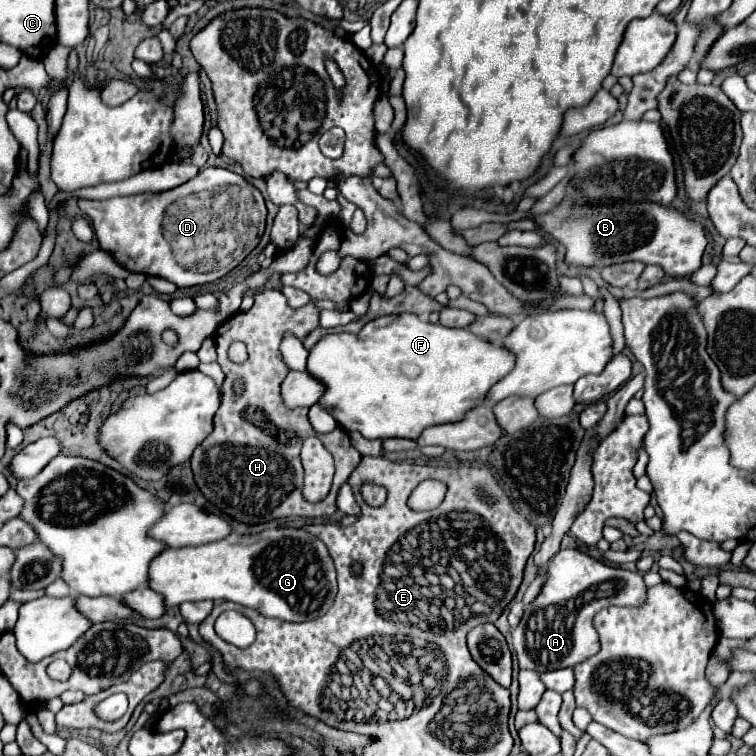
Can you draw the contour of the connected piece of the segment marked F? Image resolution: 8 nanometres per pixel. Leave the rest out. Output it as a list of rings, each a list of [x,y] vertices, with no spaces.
[[[400,313],[400,315],[382,315],[370,323],[364,325],[364,329],[360,329],[358,335],[354,333],[328,333],[324,335],[312,349],[310,349],[310,355],[308,355],[308,361],[306,361],[306,371],[312,373],[312,377],[316,377],[322,385],[324,385],[324,397],[320,397],[318,405],[328,409],[332,413],[332,417],[336,419],[336,423],[346,431],[346,433],[354,433],[358,431],[362,437],[366,439],[390,439],[390,437],[404,437],[404,439],[418,439],[420,433],[426,429],[426,427],[432,427],[432,425],[440,425],[440,423],[452,423],[452,421],[460,421],[460,417],[464,417],[464,413],[468,409],[472,409],[474,405],[482,403],[484,395],[488,393],[488,389],[500,381],[506,373],[510,373],[514,365],[514,357],[512,353],[504,351],[502,347],[494,347],[490,345],[488,341],[472,335],[468,329],[450,329],[450,327],[444,327],[440,323],[428,323],[428,321],[422,321],[418,315],[412,315],[412,313]]]

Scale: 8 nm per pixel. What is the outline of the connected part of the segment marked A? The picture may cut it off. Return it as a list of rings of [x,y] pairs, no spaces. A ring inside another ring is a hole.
[[[578,549],[558,551],[546,565],[546,581],[538,597],[526,605],[520,625],[512,631],[520,669],[538,673],[574,667],[592,657],[598,649],[598,633],[592,627],[594,615],[608,605],[642,605],[646,585],[638,571],[608,567]]]

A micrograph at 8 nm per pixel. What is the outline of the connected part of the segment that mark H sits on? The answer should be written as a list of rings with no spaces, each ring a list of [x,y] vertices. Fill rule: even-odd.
[[[264,289],[254,293],[254,305],[250,311],[236,313],[216,329],[218,363],[226,375],[224,395],[214,417],[214,431],[200,447],[194,449],[190,465],[202,495],[222,513],[240,523],[256,525],[282,517],[316,519],[332,515],[336,511],[336,493],[340,485],[350,477],[362,459],[362,455],[350,445],[350,437],[340,427],[328,435],[318,435],[310,425],[298,425],[306,423],[304,411],[288,409],[280,399],[280,383],[288,373],[288,367],[282,363],[278,351],[280,339],[284,331],[292,331],[298,339],[304,339],[314,327],[318,327],[318,313],[320,309],[312,303],[292,309],[280,291]],[[234,341],[242,341],[248,347],[248,359],[244,363],[234,363],[228,357],[228,349]],[[234,379],[244,383],[242,393],[234,391]],[[310,435],[318,435],[318,439],[332,453],[336,465],[332,489],[320,503],[308,503],[302,499],[304,473],[298,461],[302,437]]]

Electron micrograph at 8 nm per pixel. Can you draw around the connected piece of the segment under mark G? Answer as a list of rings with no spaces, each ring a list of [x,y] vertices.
[[[276,527],[246,537],[232,533],[218,543],[198,547],[164,549],[150,563],[148,587],[164,597],[166,607],[178,607],[184,601],[204,601],[204,599],[234,601],[266,617],[282,621],[310,621],[322,617],[330,609],[336,597],[336,571],[322,541],[316,541],[316,537],[308,537],[308,533],[294,527]]]

